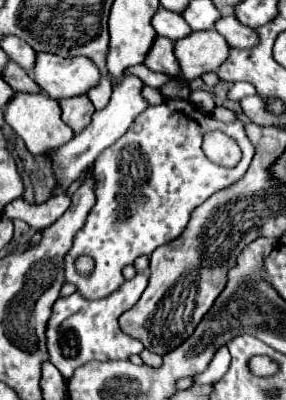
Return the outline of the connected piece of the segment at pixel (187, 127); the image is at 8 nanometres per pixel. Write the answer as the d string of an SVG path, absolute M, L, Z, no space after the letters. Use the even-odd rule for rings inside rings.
M168 99L158 107L148 107L148 111L144 111L144 115L136 117L136 123L132 123L132 131L128 131L128 135L124 135L124 139L118 139L112 147L108 147L108 151L104 151L106 171L100 173L100 183L96 183L96 189L98 189L96 209L92 209L88 213L84 227L74 237L72 249L64 255L66 281L74 283L86 299L102 299L102 297L110 295L124 281L122 279L124 265L130 265L130 263L134 263L134 259L138 255L150 255L156 247L176 239L176 235L180 235L182 229L186 227L190 213L198 205L202 205L212 193L222 191L244 177L244 173L252 161L252 155L254 155L254 145L248 141L240 121L224 125L224 123L212 119L210 115L196 111L196 107L186 99ZM214 129L224 131L228 137L232 137L242 147L242 159L236 167L232 167L232 169L220 167L204 155L202 137L204 137L204 133L214 131ZM78 255L94 257L96 267L90 277L82 277L76 273L74 259Z

